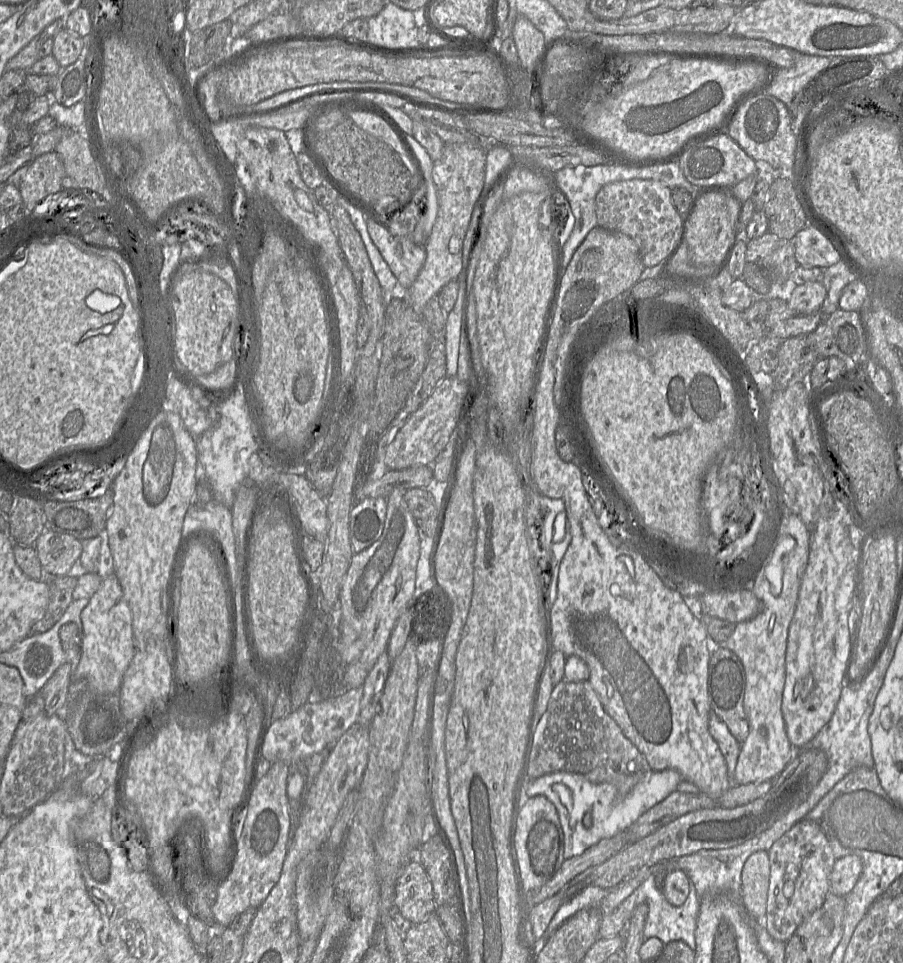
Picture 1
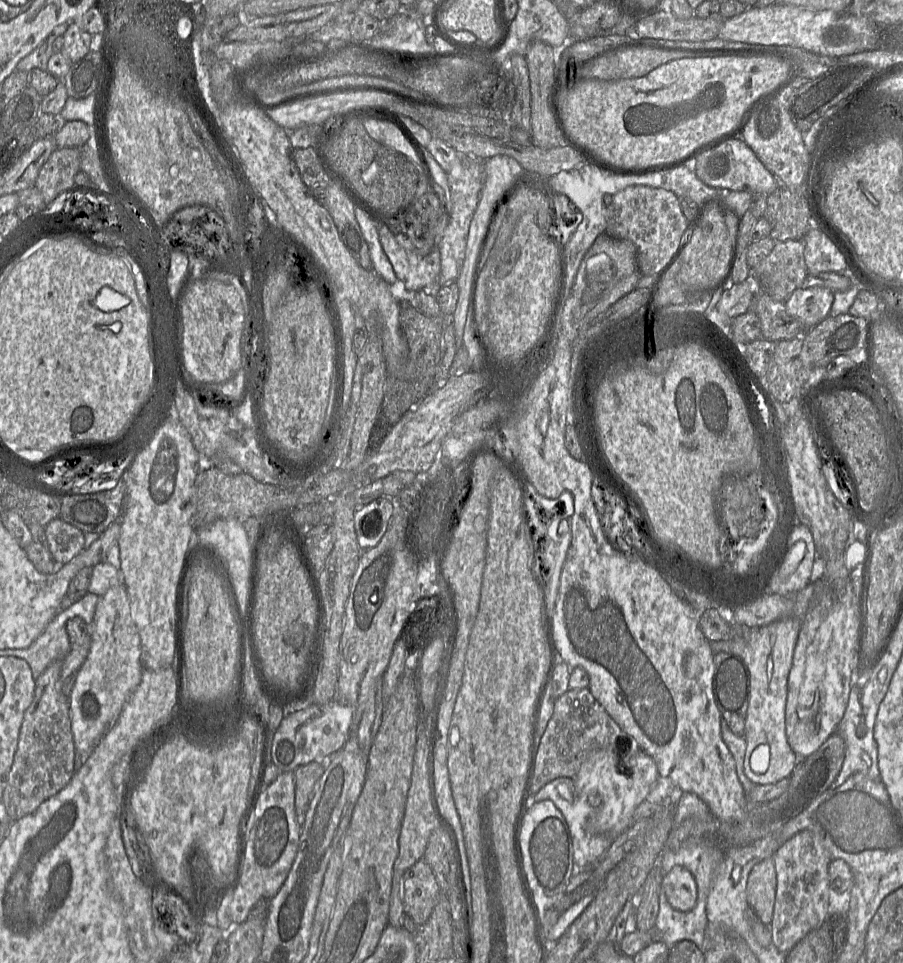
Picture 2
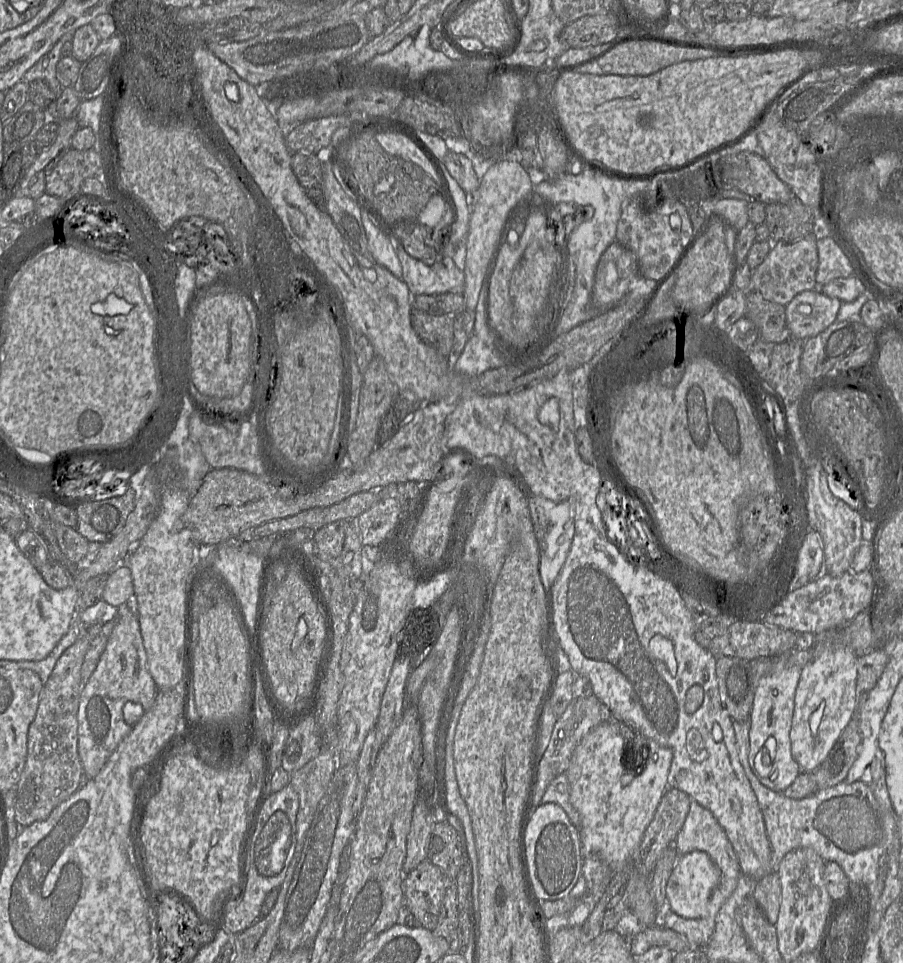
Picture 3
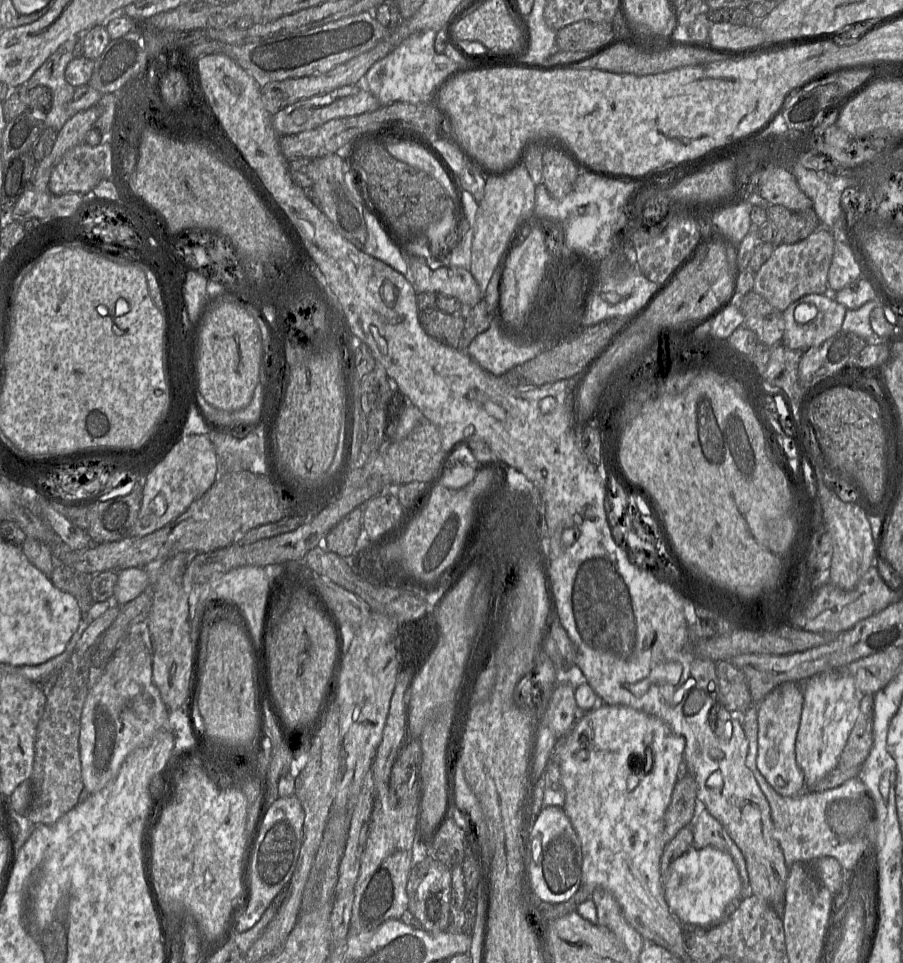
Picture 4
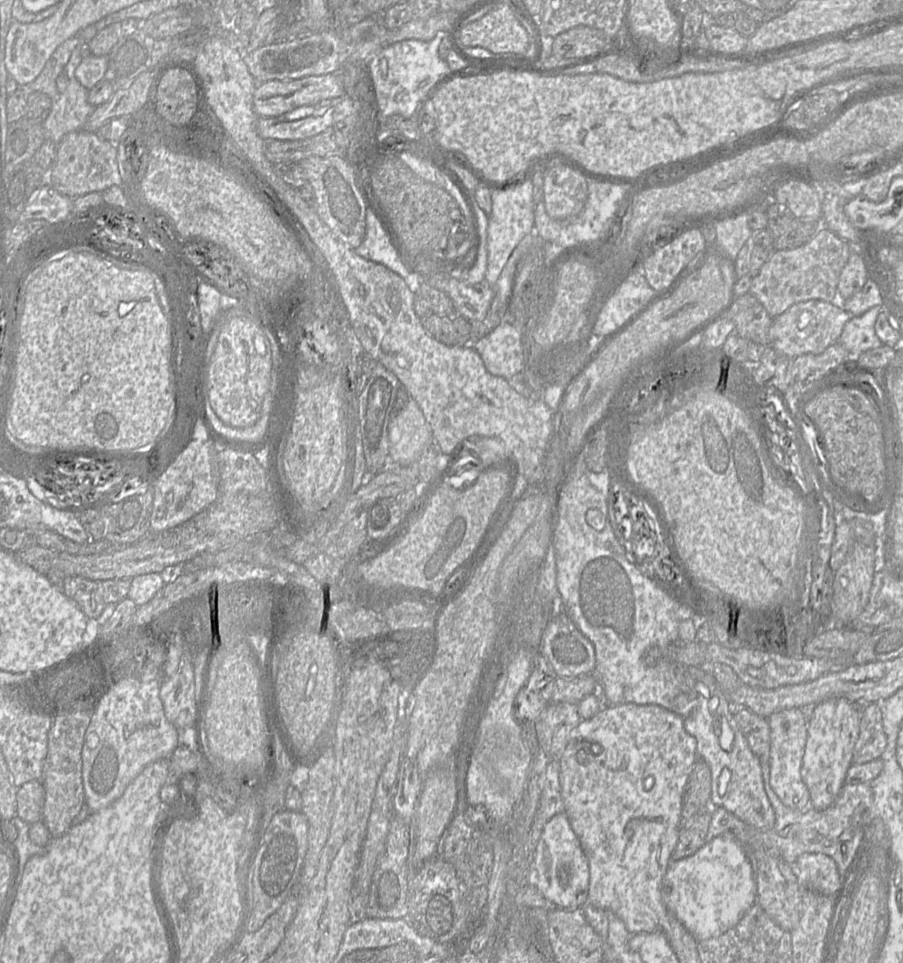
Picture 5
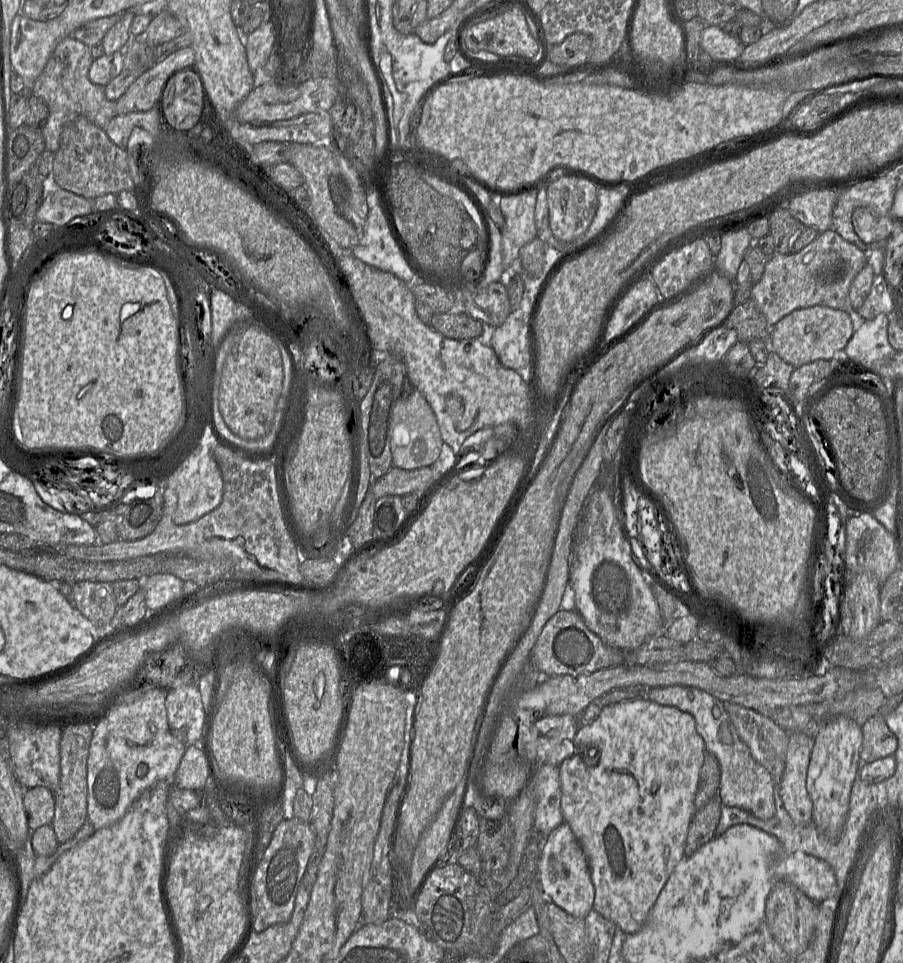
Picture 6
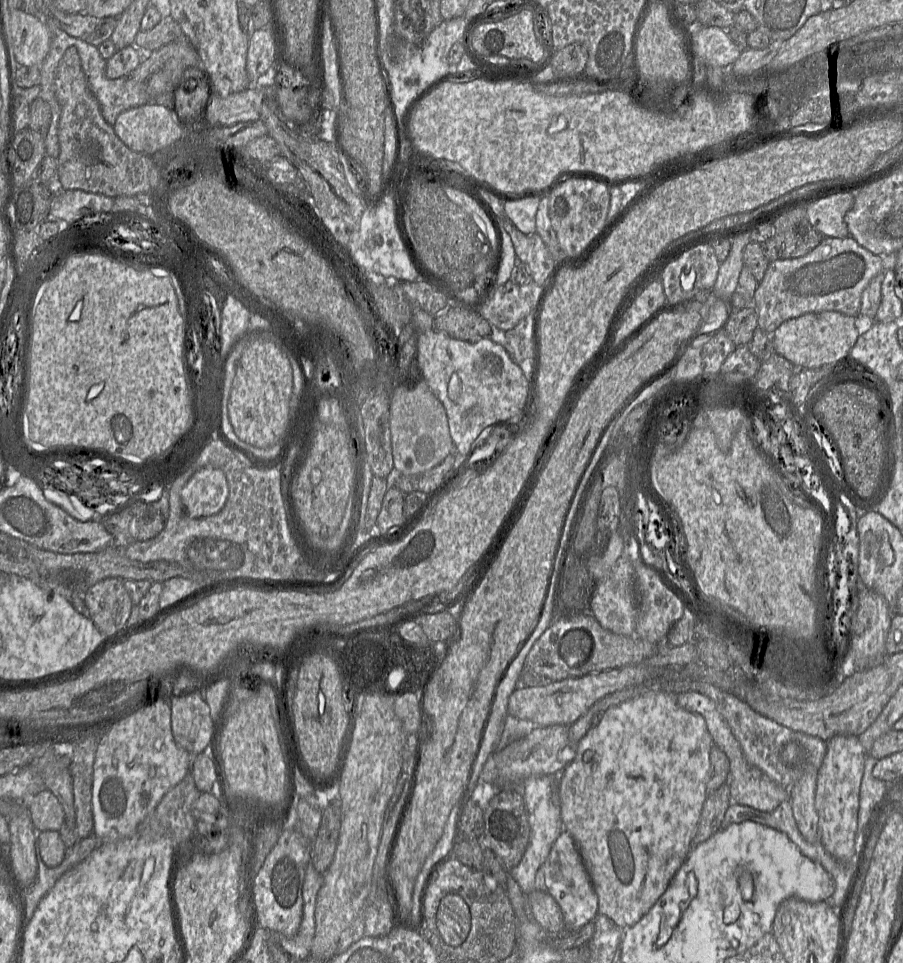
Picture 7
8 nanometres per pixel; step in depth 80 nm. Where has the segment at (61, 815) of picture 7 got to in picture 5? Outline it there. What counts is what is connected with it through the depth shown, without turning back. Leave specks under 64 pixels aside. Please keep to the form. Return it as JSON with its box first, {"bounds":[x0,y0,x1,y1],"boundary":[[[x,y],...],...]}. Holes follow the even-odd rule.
{"bounds":[16,780,45,824],"boundary":[[[31,780],[18,788],[16,795],[17,816],[33,824],[42,820],[43,807],[45,803],[45,790],[38,780]]]}

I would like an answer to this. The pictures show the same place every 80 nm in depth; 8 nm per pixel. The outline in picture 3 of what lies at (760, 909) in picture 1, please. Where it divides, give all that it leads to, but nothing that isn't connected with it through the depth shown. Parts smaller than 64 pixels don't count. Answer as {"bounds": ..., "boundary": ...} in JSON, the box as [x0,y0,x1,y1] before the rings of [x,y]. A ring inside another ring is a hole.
{"bounds":[751,872,781,924],"boundary":[[[777,872],[755,881],[751,896],[757,901],[767,920],[775,924],[781,904],[781,883]]]}

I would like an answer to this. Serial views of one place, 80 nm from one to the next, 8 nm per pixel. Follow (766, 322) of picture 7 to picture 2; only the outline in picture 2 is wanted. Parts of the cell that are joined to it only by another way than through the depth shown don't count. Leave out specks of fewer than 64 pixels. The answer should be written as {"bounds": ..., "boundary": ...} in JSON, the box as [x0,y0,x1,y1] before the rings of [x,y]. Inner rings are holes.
{"bounds":[751,239,808,302],"boundary":[[[803,239],[776,241],[770,254],[751,268],[761,290],[777,301],[786,302],[808,276],[804,252]]]}

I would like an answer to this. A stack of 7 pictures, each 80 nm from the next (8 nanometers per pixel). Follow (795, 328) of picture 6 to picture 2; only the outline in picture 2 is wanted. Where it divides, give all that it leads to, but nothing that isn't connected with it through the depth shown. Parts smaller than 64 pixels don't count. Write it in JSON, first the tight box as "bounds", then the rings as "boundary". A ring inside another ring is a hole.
{"bounds":[786,287,834,329],"boundary":[[[824,287],[798,288],[786,300],[787,313],[811,329],[830,315],[834,291]]]}

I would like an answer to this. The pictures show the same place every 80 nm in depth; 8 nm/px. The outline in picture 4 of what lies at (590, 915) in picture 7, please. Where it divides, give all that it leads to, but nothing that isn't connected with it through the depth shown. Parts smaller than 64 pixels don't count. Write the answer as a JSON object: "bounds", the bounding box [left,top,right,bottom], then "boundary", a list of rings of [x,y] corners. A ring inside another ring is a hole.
{"bounds":[529,806,582,903],"boundary":[[[559,806],[544,807],[529,830],[530,877],[532,890],[541,901],[564,903],[582,886],[582,848],[579,837]]]}

